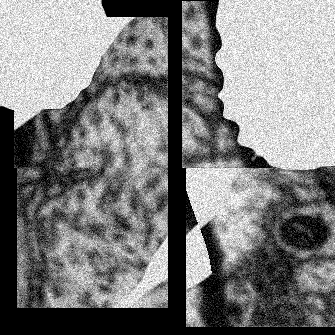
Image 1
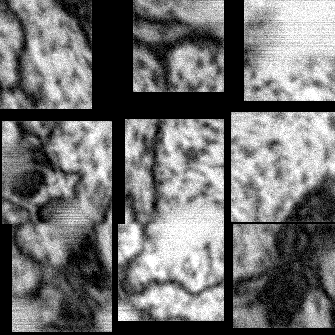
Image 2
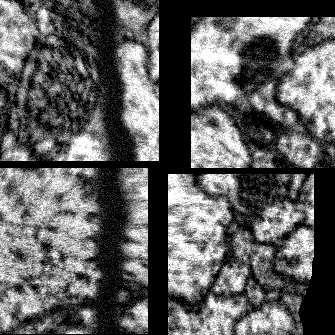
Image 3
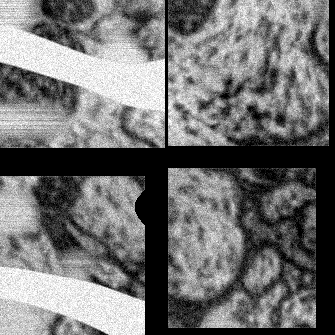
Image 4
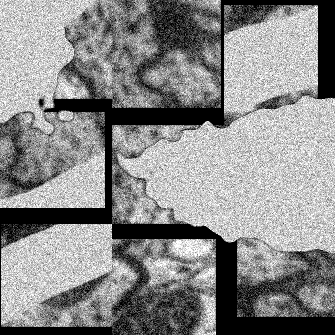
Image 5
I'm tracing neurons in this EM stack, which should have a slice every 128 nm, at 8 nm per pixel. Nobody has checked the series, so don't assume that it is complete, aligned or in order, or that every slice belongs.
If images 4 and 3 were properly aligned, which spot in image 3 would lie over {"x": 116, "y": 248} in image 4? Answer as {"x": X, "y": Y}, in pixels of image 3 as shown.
{"x": 318, "y": 120}

